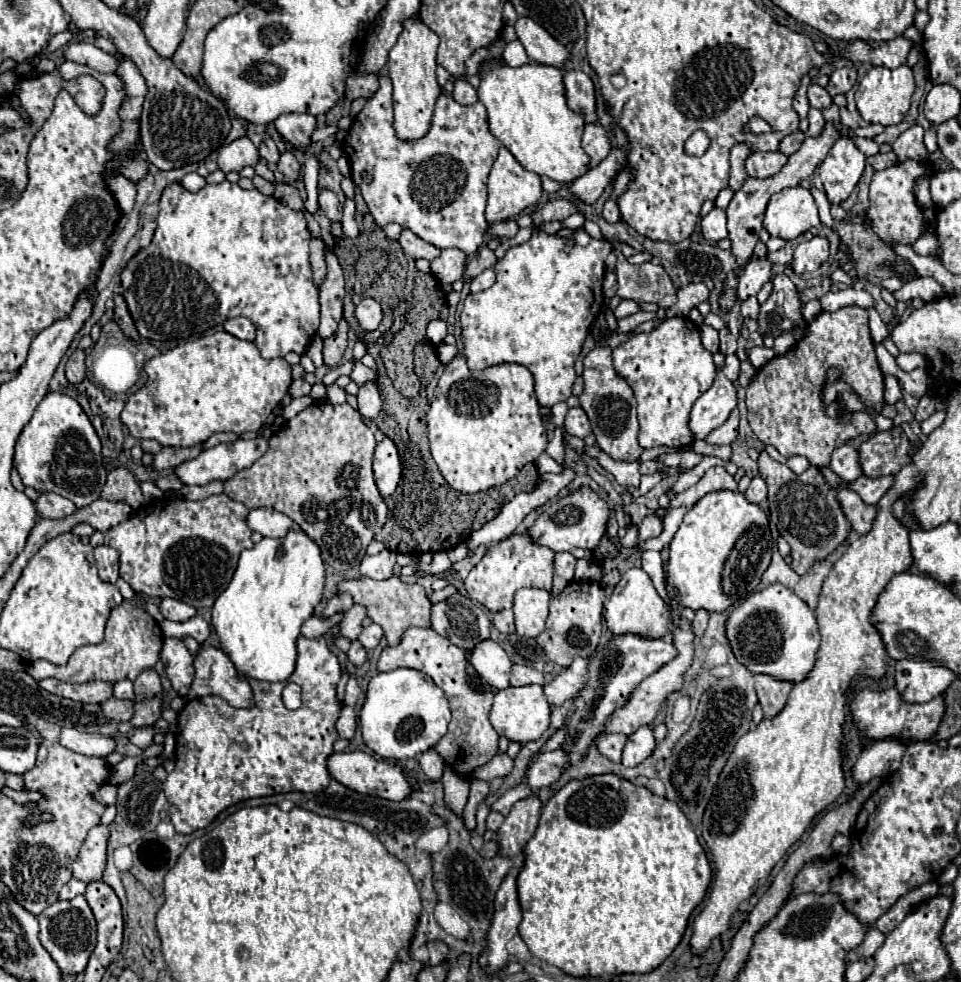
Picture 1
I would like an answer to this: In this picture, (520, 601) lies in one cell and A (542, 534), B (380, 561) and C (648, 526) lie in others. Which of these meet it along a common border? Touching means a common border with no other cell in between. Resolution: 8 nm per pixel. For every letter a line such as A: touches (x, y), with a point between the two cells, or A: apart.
A: apart
B: apart
C: apart

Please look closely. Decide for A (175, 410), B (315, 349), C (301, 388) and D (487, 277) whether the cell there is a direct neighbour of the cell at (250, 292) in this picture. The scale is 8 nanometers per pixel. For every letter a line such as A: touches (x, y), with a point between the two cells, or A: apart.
A: touches (263, 356)
B: touches (309, 342)
C: apart
D: apart

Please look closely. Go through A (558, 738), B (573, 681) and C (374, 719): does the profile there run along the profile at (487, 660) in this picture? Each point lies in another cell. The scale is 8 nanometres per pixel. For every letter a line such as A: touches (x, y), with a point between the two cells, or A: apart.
A: apart
B: apart
C: apart

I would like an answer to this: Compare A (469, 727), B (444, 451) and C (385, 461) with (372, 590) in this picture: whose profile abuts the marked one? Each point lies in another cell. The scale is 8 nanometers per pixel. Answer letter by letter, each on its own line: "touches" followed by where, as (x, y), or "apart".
A: touches (405, 632)
B: apart
C: apart

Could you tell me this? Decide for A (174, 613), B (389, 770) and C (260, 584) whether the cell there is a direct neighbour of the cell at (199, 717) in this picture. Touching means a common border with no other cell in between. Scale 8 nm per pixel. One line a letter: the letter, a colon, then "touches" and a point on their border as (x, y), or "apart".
A: apart
B: touches (327, 764)
C: touches (291, 673)

